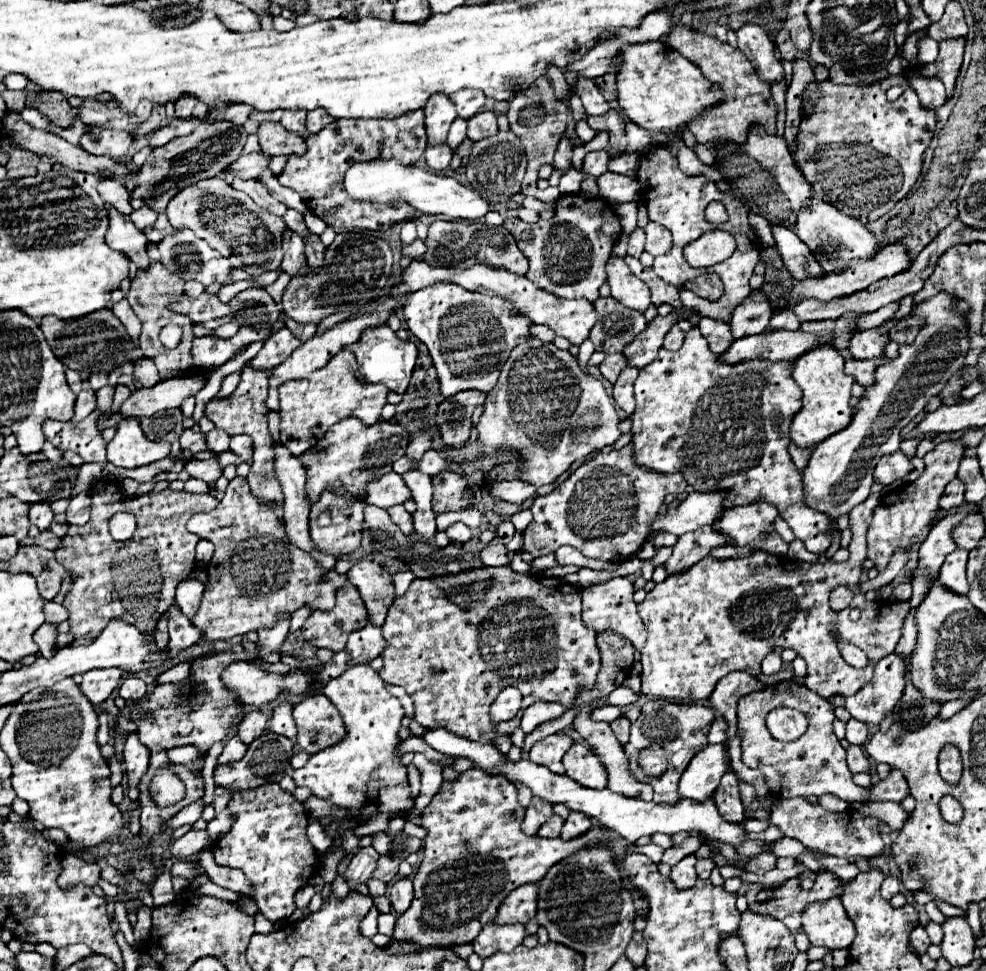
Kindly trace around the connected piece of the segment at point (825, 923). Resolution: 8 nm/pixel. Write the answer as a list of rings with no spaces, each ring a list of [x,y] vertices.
[[[840,897],[806,905],[802,913],[802,927],[812,945],[830,949],[850,947],[856,935],[852,921],[848,921],[848,915],[844,913]]]

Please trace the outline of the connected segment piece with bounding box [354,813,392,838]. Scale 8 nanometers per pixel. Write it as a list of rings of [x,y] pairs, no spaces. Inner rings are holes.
[[[384,813],[384,815],[379,815],[378,817],[374,817],[367,821],[365,824],[359,825],[354,833],[358,835],[360,838],[366,835],[372,835],[376,832],[385,832],[388,825],[386,825],[392,817],[388,815],[388,813]]]

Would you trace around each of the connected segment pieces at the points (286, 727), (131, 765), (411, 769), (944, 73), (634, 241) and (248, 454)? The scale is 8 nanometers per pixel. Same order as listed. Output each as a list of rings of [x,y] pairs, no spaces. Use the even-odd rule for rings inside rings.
[[[280,703],[278,707],[274,707],[274,713],[270,717],[270,729],[278,735],[286,735],[296,743],[296,725],[292,719],[292,703]]]
[[[130,733],[126,737],[126,745],[124,745],[124,765],[126,765],[126,775],[128,775],[128,785],[136,787],[142,779],[142,775],[146,773],[150,763],[150,753],[148,747],[144,747],[138,739],[138,735]]]
[[[410,763],[407,766],[407,772],[408,772],[408,781],[411,786],[411,795],[412,797],[417,798],[420,793],[421,788],[421,775],[418,772],[418,770],[415,768],[413,763]]]
[[[956,37],[956,39],[944,39],[938,43],[940,47],[940,55],[936,59],[936,77],[942,79],[948,97],[952,97],[952,89],[954,89],[954,81],[958,77],[960,65],[962,65],[962,55],[964,55],[964,37]]]
[[[634,229],[632,235],[630,235],[630,241],[628,241],[628,255],[632,257],[640,257],[642,251],[644,251],[644,239],[646,239],[646,233],[644,229]]]
[[[234,435],[230,441],[230,451],[234,451],[240,461],[248,463],[252,459],[252,439],[248,435]]]

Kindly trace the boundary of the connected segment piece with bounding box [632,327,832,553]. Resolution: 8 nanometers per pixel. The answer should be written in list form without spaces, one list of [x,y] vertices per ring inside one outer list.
[[[698,327],[690,329],[690,337],[678,351],[660,349],[656,361],[640,369],[634,381],[636,409],[632,413],[632,443],[634,461],[640,467],[654,469],[660,473],[680,473],[694,487],[694,491],[728,489],[732,491],[726,499],[726,507],[746,505],[760,499],[770,501],[778,507],[780,517],[790,525],[796,539],[800,539],[808,551],[822,553],[830,547],[832,535],[828,535],[830,517],[814,511],[806,505],[802,493],[802,477],[788,455],[788,429],[794,413],[802,407],[800,389],[792,381],[790,361],[744,361],[738,365],[726,365],[716,359],[708,349],[706,339]]]

